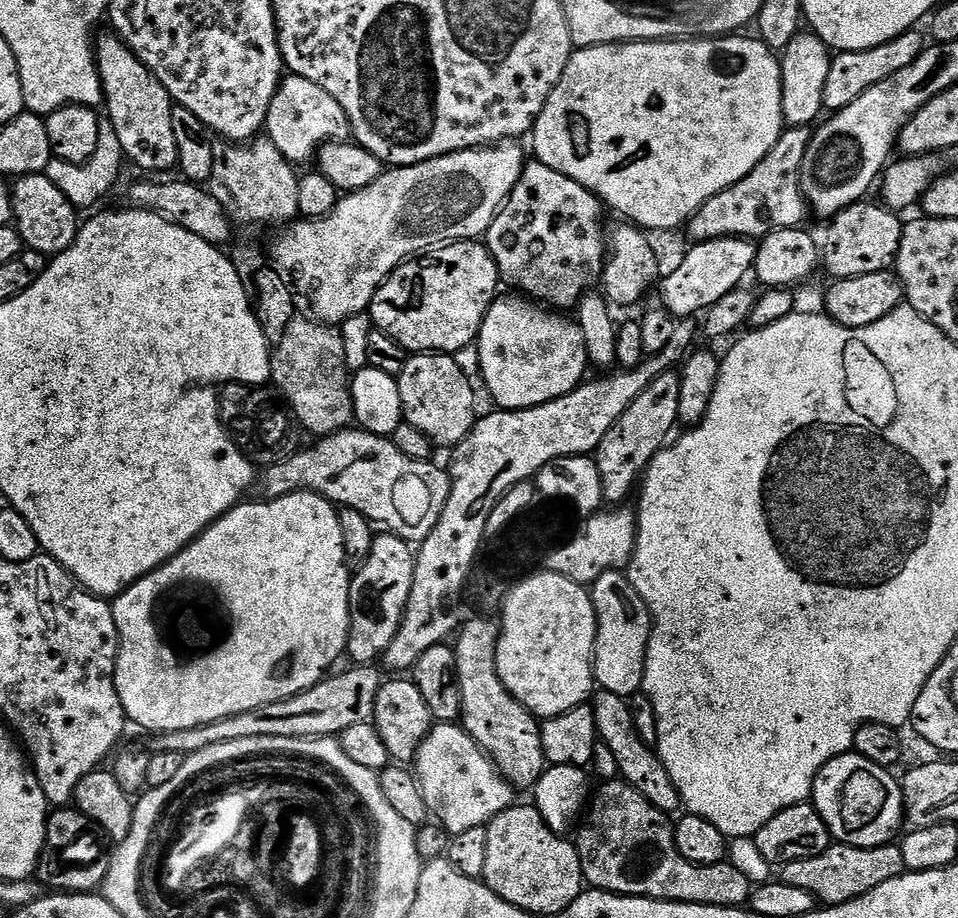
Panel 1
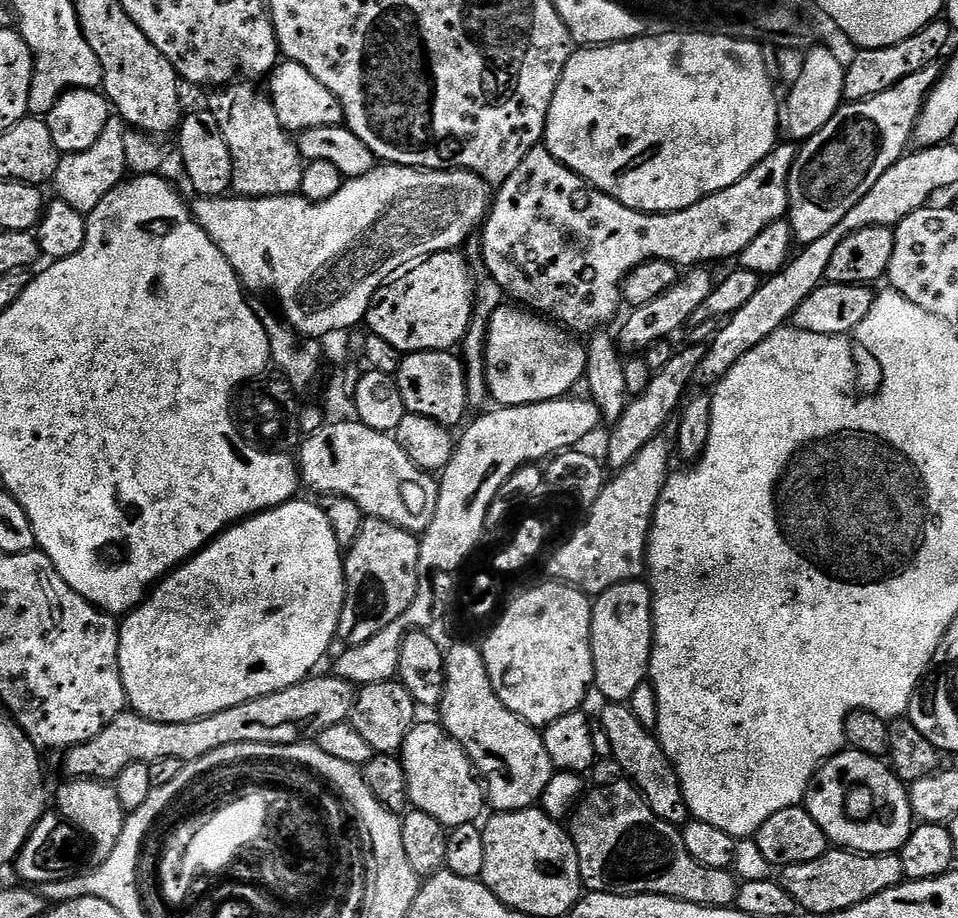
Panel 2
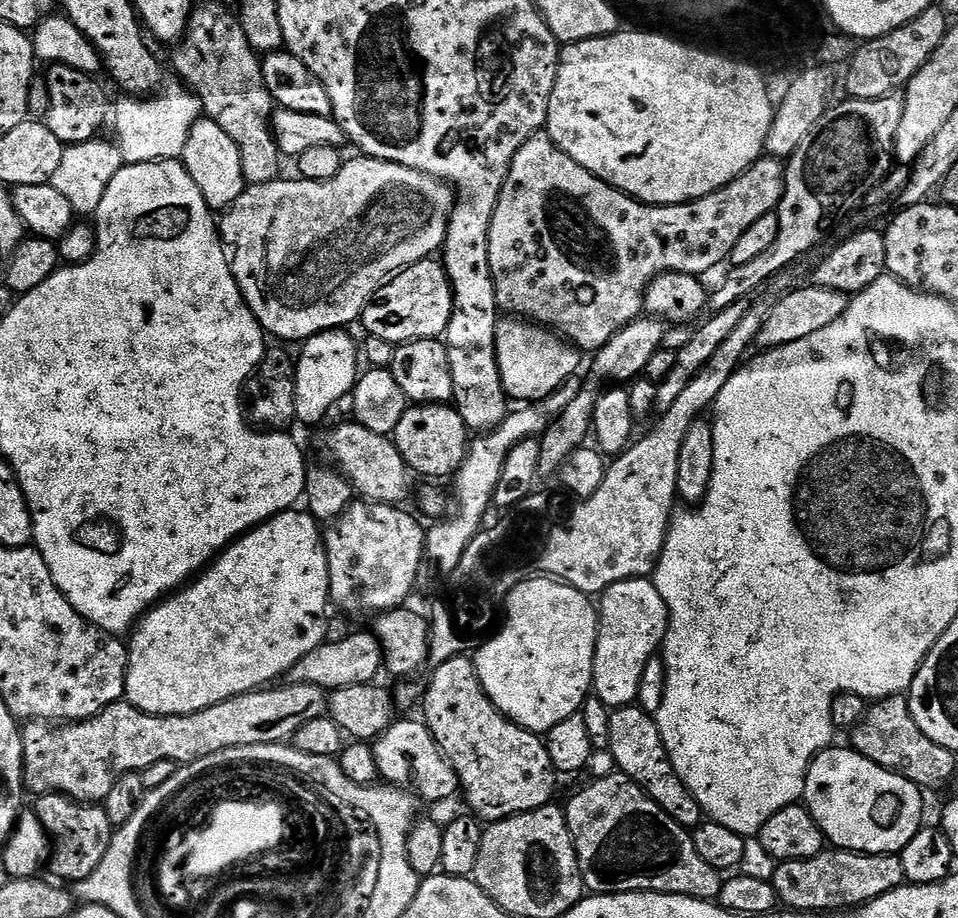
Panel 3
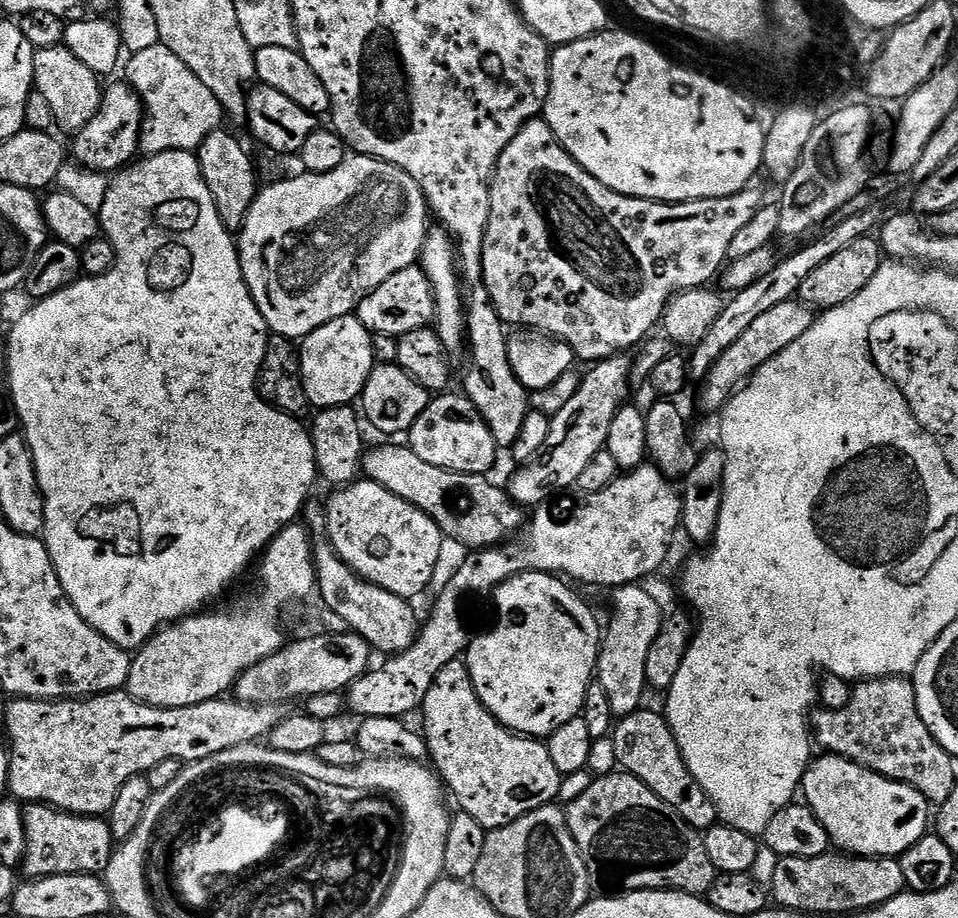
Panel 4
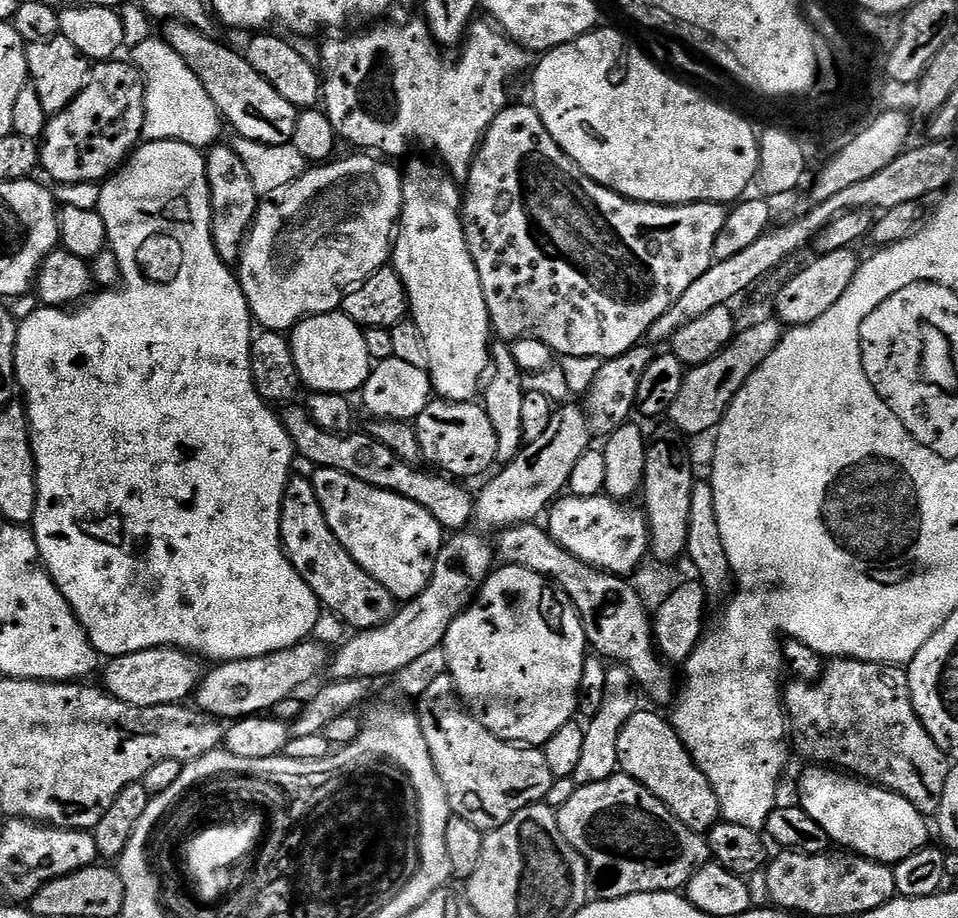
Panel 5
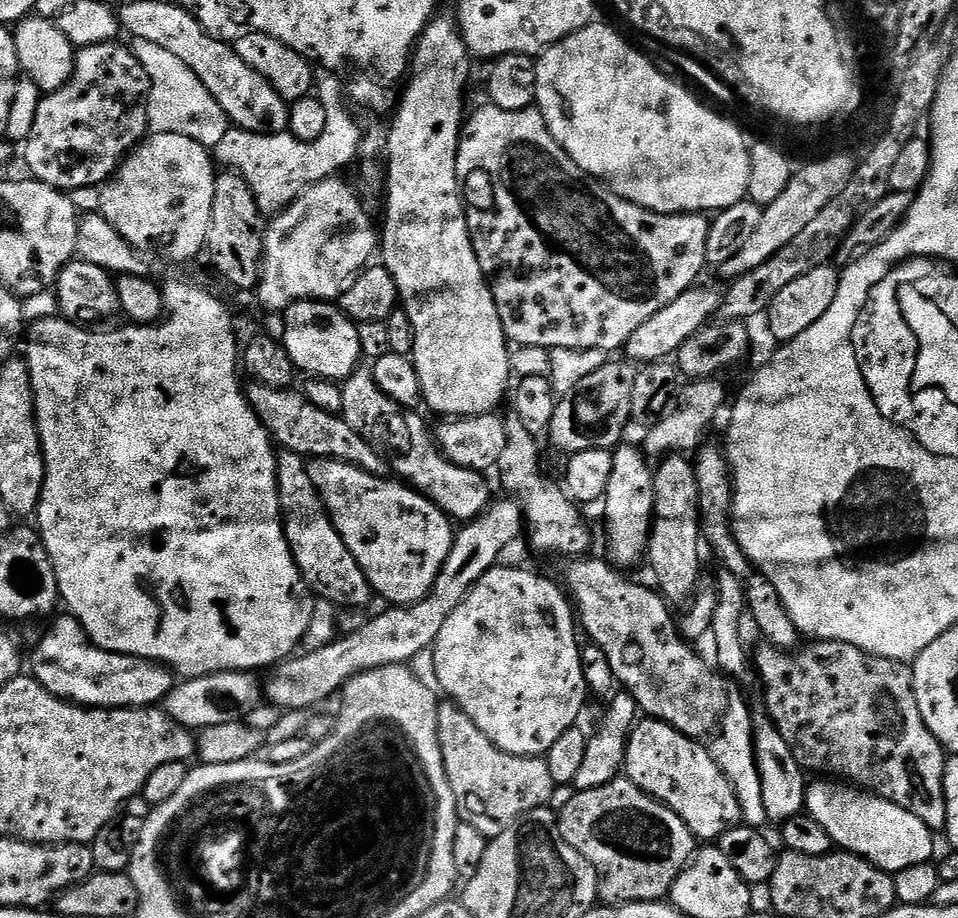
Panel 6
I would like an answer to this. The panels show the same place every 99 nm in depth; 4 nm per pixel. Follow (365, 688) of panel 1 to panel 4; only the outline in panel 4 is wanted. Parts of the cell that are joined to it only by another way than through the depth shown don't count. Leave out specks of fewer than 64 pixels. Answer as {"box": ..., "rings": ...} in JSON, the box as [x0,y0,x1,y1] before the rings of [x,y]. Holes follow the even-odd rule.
{"box":[4,690,294,817],"rings":[[[124,690],[75,700],[12,698],[7,702],[4,728],[8,731],[7,739],[10,741],[8,792],[21,802],[49,804],[51,808],[72,812],[75,816],[98,817],[103,817],[111,810],[114,798],[118,798],[118,790],[122,790],[126,781],[145,775],[151,768],[158,766],[158,762],[195,762],[243,744],[255,744],[294,712],[291,703],[242,704],[235,698],[207,700],[181,708],[155,708],[140,703]]]}

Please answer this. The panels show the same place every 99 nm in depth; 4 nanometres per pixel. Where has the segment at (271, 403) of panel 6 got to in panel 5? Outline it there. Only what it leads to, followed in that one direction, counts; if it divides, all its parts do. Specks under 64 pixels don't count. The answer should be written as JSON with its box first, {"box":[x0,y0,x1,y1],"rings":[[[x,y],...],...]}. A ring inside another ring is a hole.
{"box":[283,406,474,530],"rings":[[[288,406],[283,409],[284,429],[290,434],[292,445],[301,457],[312,463],[316,468],[333,468],[339,472],[350,474],[362,482],[387,492],[398,494],[402,498],[410,498],[410,502],[418,502],[437,520],[445,530],[464,530],[474,520],[474,496],[463,488],[463,483],[435,471],[419,472],[409,461],[398,458],[390,446],[382,446],[367,431],[353,431],[351,434],[327,432],[315,424],[314,418],[307,407]]]}

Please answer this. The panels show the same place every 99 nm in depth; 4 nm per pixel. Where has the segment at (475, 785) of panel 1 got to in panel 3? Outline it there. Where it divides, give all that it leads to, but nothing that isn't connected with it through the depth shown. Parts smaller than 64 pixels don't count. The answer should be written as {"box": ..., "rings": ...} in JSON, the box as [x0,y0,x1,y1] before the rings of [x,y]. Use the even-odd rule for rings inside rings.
{"box":[372,719,460,801],"rings":[[[393,719],[388,729],[375,739],[372,749],[374,758],[378,762],[380,775],[392,786],[412,784],[411,791],[421,801],[422,799],[448,800],[455,792],[457,795],[460,779],[456,777],[454,766],[446,759],[438,742],[430,734],[427,724],[419,719],[416,720]]]}

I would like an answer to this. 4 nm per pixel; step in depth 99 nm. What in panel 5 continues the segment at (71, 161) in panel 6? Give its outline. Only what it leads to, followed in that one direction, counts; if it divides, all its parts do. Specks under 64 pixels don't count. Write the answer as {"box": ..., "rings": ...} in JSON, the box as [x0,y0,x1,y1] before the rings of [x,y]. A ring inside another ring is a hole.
{"box":[40,58,146,184],"rings":[[[113,58],[97,63],[91,69],[88,85],[78,98],[62,112],[55,113],[44,125],[40,144],[40,163],[56,184],[103,182],[129,159],[130,153],[141,143],[146,114],[146,85],[139,68],[127,59]]]}

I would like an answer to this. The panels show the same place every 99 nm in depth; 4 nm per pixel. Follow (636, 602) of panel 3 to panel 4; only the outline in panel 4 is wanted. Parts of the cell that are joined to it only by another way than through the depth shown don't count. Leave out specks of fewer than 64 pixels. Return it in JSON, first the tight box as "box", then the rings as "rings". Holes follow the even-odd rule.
{"box":[596,584,664,720],"rings":[[[626,584],[613,591],[610,624],[606,626],[599,658],[596,663],[596,682],[604,694],[609,710],[621,720],[639,711],[644,690],[648,685],[645,678],[646,657],[650,646],[664,621],[664,609],[658,606],[640,584]]]}

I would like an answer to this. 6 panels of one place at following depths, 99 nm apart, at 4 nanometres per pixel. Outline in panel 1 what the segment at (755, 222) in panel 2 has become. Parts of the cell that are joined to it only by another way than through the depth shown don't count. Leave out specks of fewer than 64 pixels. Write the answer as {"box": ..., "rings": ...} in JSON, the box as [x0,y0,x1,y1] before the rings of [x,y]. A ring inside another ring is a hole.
{"box":[486,127,812,310],"rings":[[[785,127],[770,154],[766,154],[746,178],[710,198],[710,202],[692,216],[686,225],[686,232],[693,236],[691,239],[699,242],[727,236],[763,238],[779,228],[801,227],[803,220],[810,216],[810,205],[800,185],[800,171],[811,142],[812,132],[808,128]],[[539,162],[525,163],[522,174],[514,186],[514,190],[509,194],[507,200],[504,201],[500,212],[494,218],[494,222],[488,227],[486,233],[486,247],[488,253],[494,258],[494,262],[498,266],[501,281],[505,285],[509,284],[512,287],[509,289],[515,290],[517,293],[523,294],[525,297],[531,298],[541,305],[551,306],[556,310],[568,310],[564,308],[575,309],[580,301],[595,289],[592,287],[595,284],[597,287],[601,283],[604,275],[604,265],[606,263],[606,224],[604,228],[603,222],[600,221],[604,216],[604,212],[606,213],[606,208],[602,201],[589,188],[582,186],[578,182],[574,182],[574,178],[570,178],[558,170],[550,170],[550,166]]]}

